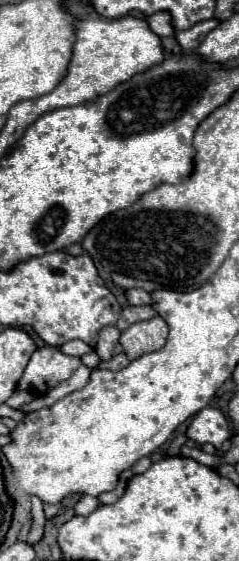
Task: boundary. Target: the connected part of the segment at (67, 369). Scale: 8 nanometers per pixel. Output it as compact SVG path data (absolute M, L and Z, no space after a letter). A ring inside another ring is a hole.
M55 346L37 348L17 382L17 390L27 390L35 396L47 394L53 386L67 380L81 366L81 358L67 356Z

